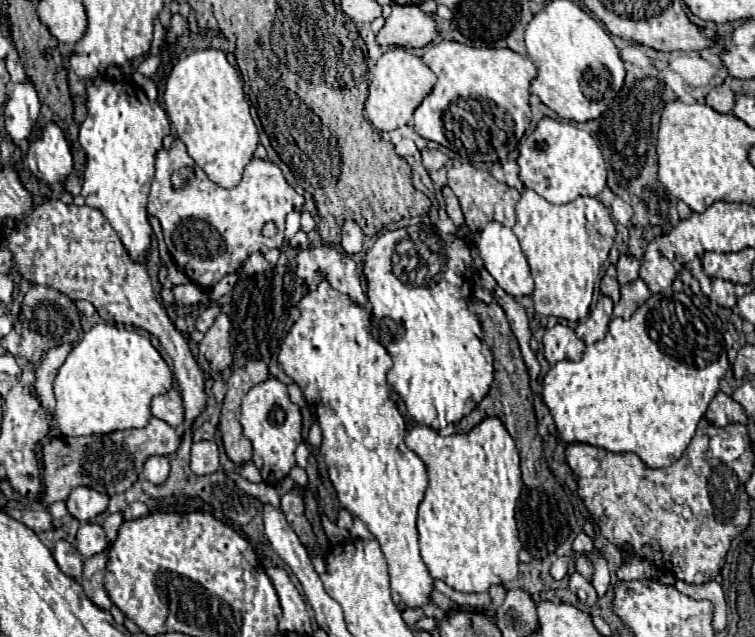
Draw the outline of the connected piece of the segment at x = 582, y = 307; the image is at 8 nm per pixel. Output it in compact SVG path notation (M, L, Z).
M526 189L516 203L514 235L530 263L534 293L534 309L540 315L552 315L578 323L590 312L594 279L616 237L610 211L596 197L578 197L566 205L552 205L536 191Z

